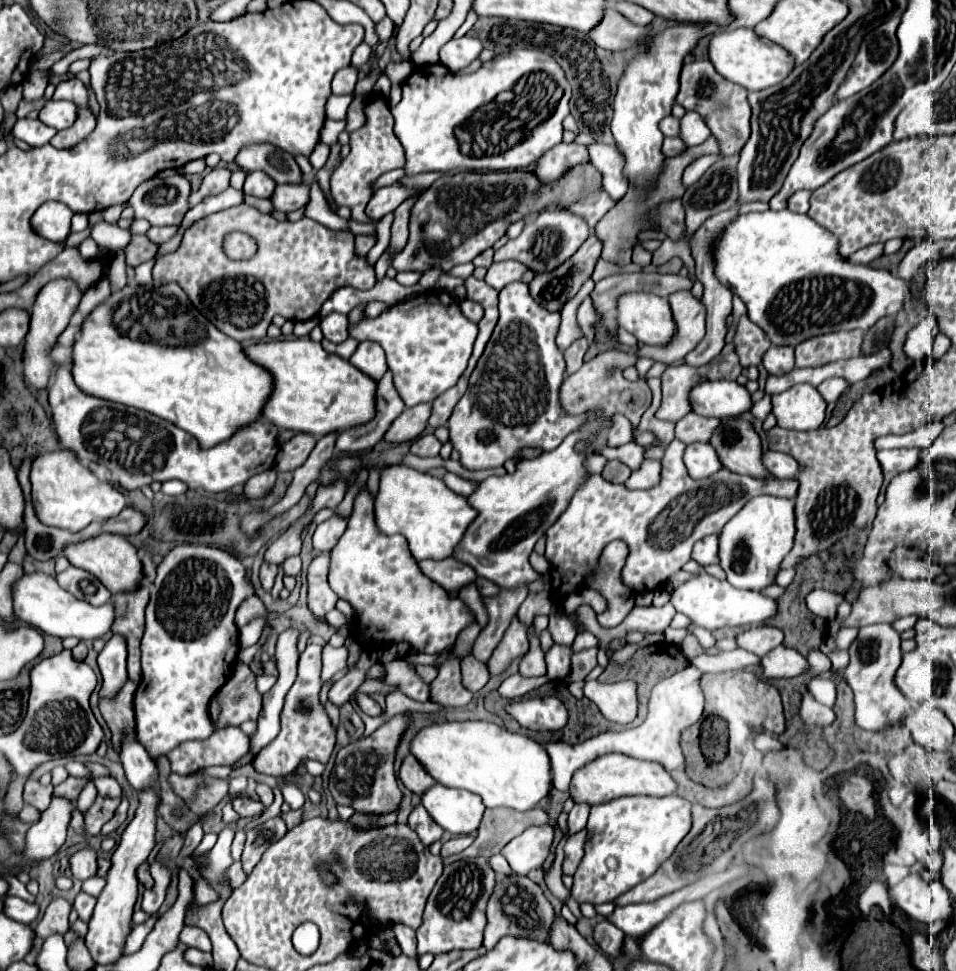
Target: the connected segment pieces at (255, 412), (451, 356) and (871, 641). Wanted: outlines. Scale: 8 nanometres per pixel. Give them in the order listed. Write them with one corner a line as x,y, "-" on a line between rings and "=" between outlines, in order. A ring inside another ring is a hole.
176,282
162,286
128,284
112,292
80,324
80,334
72,346
72,376
84,394
146,410
186,430
202,448
208,448
228,440
238,426
260,416
272,390
272,378
242,354
240,342
216,330
204,316
198,318
190,308
194,308
192,302
=
430,290
386,308
378,318
362,320
350,328
350,336
360,342
378,342
384,348
394,386
404,404
412,408
422,402
432,402
442,392
456,386
468,366
478,336
478,324
464,318
448,292
=
870,624
862,626
856,640
848,648
850,664
844,670
846,682
854,692
854,720
864,730
878,731
900,723
910,716
910,704
894,684
894,674
902,660
900,634
892,624

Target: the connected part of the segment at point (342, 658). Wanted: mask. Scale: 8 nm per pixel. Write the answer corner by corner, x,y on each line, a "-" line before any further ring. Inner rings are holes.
326,644
323,647
321,678
324,682
330,680
336,672
344,670
346,666
348,666
348,650
346,650
346,646
332,648
330,644

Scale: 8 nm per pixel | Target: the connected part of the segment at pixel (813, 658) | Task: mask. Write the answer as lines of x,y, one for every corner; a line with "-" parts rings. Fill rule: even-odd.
812,650
812,652
810,652
808,664
810,664
810,670
812,670
814,674
822,674
822,672
828,672
828,670
832,668
828,656
822,654
820,650

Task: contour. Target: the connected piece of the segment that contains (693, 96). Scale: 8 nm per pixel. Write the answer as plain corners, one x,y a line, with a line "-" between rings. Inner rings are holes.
710,60
690,62
684,64
680,74
680,90
676,96
676,102
684,106
686,110
694,110
704,116
706,126
712,130
712,134
720,142
720,150
724,156
736,154
742,150
750,136
750,104
746,100
746,90
734,82
728,82
722,78

